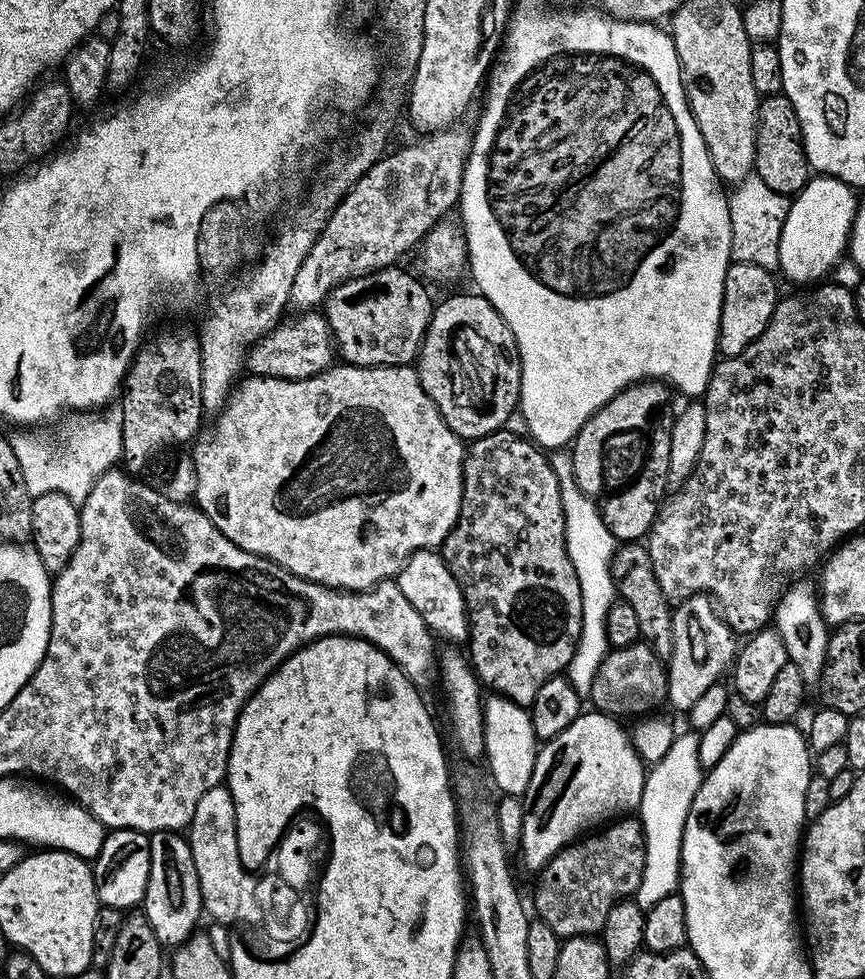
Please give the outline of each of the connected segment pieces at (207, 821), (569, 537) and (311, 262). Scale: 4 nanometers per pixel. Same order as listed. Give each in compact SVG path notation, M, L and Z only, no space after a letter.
M228 787L211 788L202 794L194 809L192 823L186 829L186 839L194 854L194 870L198 870L203 911L228 924L235 923L244 912L251 913L254 882L242 866L242 858L238 854L234 798Z
M556 450L551 453L550 459L562 494L566 550L570 554L570 562L574 562L574 574L578 574L578 586L582 590L582 634L578 638L574 658L570 658L568 663L566 675L581 698L588 698L592 695L594 674L598 674L598 666L602 666L610 651L606 622L608 611L618 599L618 585L612 579L612 558L616 555L618 542L610 534L610 530L606 530L606 522L597 501L578 490L572 477L571 455L567 451Z
M452 126L447 130L437 131L435 134L424 134L416 140L413 144L408 144L405 146L401 152L394 152L394 150L389 151L377 162L376 165L371 166L370 170L367 170L366 173L362 174L358 178L356 185L349 190L348 193L342 197L340 204L337 208L330 214L328 220L325 222L324 229L321 230L320 236L313 244L313 248L308 254L306 254L305 261L302 262L301 269L298 270L298 274L294 277L293 289L290 290L290 304L291 307L296 310L316 310L323 305L324 301L328 298L328 293L332 289L339 286L339 284L344 283L345 280L353 280L356 276L367 276L369 272L376 272L379 268L390 268L397 263L396 260L399 258L403 252L408 252L417 247L423 241L424 235L436 225L436 223L442 219L445 219L449 215L448 212L457 207L460 203L460 191L462 190L462 178L464 177L464 167L468 161L468 152L472 149L472 134L473 129L460 128L461 126Z

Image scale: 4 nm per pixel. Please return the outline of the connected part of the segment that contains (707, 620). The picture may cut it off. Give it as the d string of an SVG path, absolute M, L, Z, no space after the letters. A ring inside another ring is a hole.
M701 594L683 600L675 605L672 614L672 629L674 630L674 650L672 657L666 662L668 671L669 705L686 714L714 686L720 675L727 673L733 667L738 655L738 640L728 623L720 615L715 603L707 595Z

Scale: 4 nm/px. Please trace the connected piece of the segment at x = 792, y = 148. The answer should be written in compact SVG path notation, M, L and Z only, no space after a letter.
M782 94L765 96L756 109L756 163L754 174L778 194L795 197L809 182L810 169L804 153L804 139L794 106Z

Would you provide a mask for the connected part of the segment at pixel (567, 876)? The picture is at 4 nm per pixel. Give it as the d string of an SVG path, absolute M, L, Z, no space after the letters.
M636 818L613 819L603 830L573 840L540 869L535 915L562 938L595 937L604 931L606 914L610 914L616 904L635 897L645 866L643 824Z

